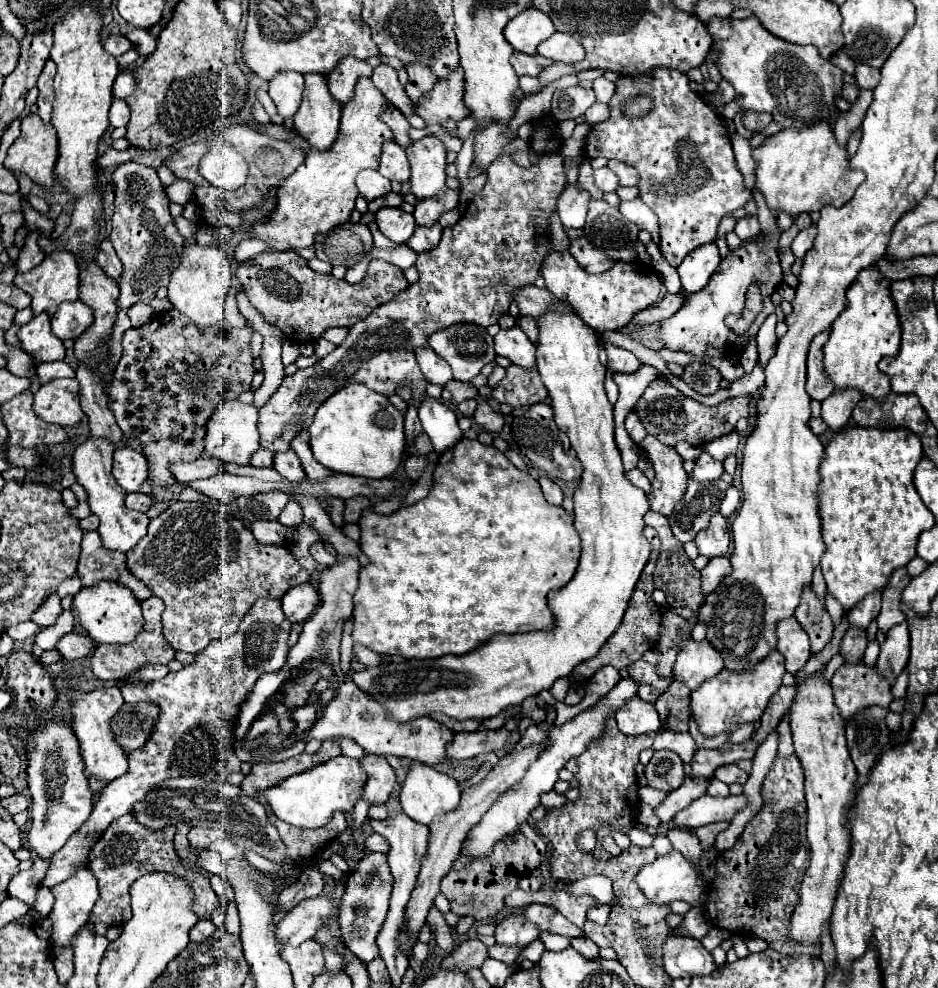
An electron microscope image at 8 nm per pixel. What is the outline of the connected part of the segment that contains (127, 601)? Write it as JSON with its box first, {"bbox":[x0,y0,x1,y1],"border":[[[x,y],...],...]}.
{"bbox":[72,582,144,644],"border":[[[98,582],[94,588],[80,588],[80,592],[72,598],[72,610],[78,618],[78,624],[96,644],[128,644],[144,624],[136,596],[118,582]]]}

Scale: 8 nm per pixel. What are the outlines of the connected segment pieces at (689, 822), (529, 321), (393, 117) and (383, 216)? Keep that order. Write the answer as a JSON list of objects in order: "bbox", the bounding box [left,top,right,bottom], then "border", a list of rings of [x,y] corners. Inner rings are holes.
[{"bbox":[672,796,746,830],"border":[[[700,796],[698,800],[694,800],[688,808],[680,810],[674,818],[672,818],[672,826],[674,828],[684,828],[684,830],[694,830],[712,822],[720,822],[720,820],[732,820],[734,814],[738,810],[742,810],[746,806],[746,796],[726,796],[726,798],[714,798],[714,796]]]},{"bbox":[518,316,538,346],"border":[[[522,316],[518,322],[519,327],[530,338],[531,342],[536,346],[538,343],[538,324],[537,320],[531,316]]]},{"bbox":[382,106,412,148],"border":[[[390,106],[390,108],[386,110],[386,114],[382,114],[382,120],[384,120],[384,122],[388,124],[388,128],[394,132],[394,142],[396,142],[398,146],[408,148],[408,146],[412,144],[412,138],[408,136],[410,124],[408,124],[408,120],[406,120],[394,106]]]},{"bbox":[376,208,416,244],"border":[[[380,208],[376,212],[376,224],[380,232],[396,244],[406,244],[416,230],[414,216],[400,208]]]}]

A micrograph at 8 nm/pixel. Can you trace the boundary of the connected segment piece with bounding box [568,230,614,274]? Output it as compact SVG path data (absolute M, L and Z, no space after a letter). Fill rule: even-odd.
M570 230L570 254L574 256L584 269L592 274L599 274L612 268L614 260L610 260L602 250L598 250L596 246L592 246L586 238L582 230Z

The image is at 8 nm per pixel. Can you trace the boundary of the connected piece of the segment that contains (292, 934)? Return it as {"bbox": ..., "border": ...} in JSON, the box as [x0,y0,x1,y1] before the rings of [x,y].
{"bbox":[276,894,334,946],"border":[[[320,894],[310,900],[302,900],[294,906],[288,916],[278,922],[276,936],[280,944],[300,946],[304,940],[310,940],[318,928],[322,928],[328,916],[334,912],[334,898]]]}

